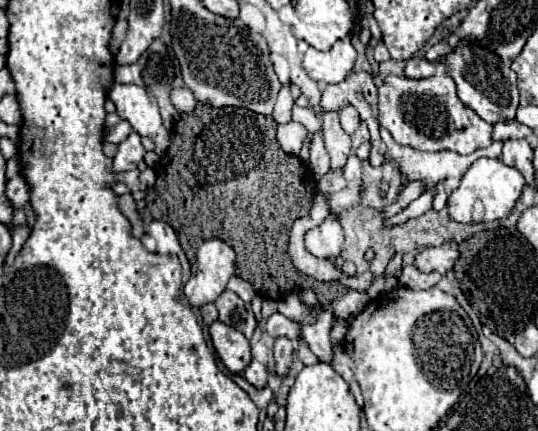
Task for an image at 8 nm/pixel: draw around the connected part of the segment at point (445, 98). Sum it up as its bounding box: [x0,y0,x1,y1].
[378,72,492,154]

